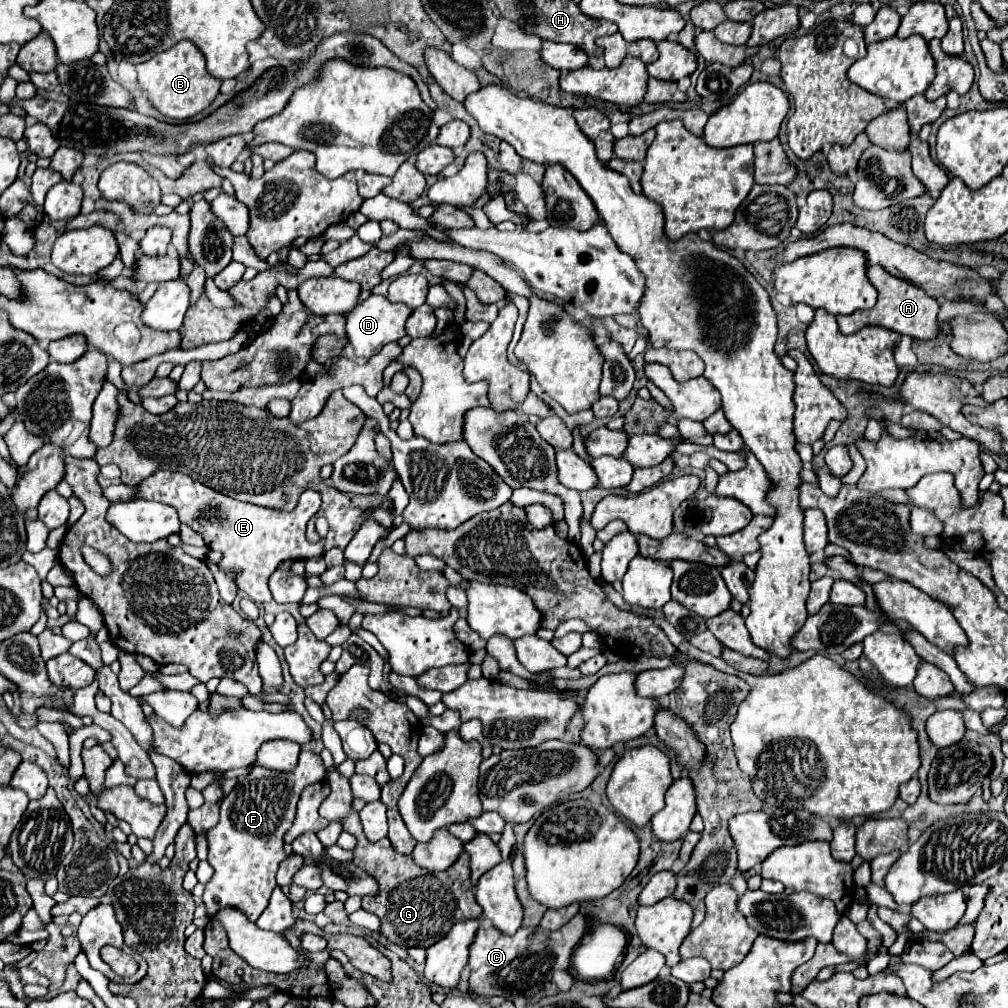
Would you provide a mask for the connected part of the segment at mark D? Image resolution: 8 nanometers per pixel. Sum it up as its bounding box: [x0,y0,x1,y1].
[347,295,411,357]

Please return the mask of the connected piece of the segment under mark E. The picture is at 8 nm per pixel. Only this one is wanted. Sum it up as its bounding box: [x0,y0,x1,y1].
[135,471,323,601]

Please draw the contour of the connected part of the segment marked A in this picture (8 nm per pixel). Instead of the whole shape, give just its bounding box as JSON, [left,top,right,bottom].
[837,265,939,339]

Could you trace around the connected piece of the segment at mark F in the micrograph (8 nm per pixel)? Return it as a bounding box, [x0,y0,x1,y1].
[203,751,325,921]

